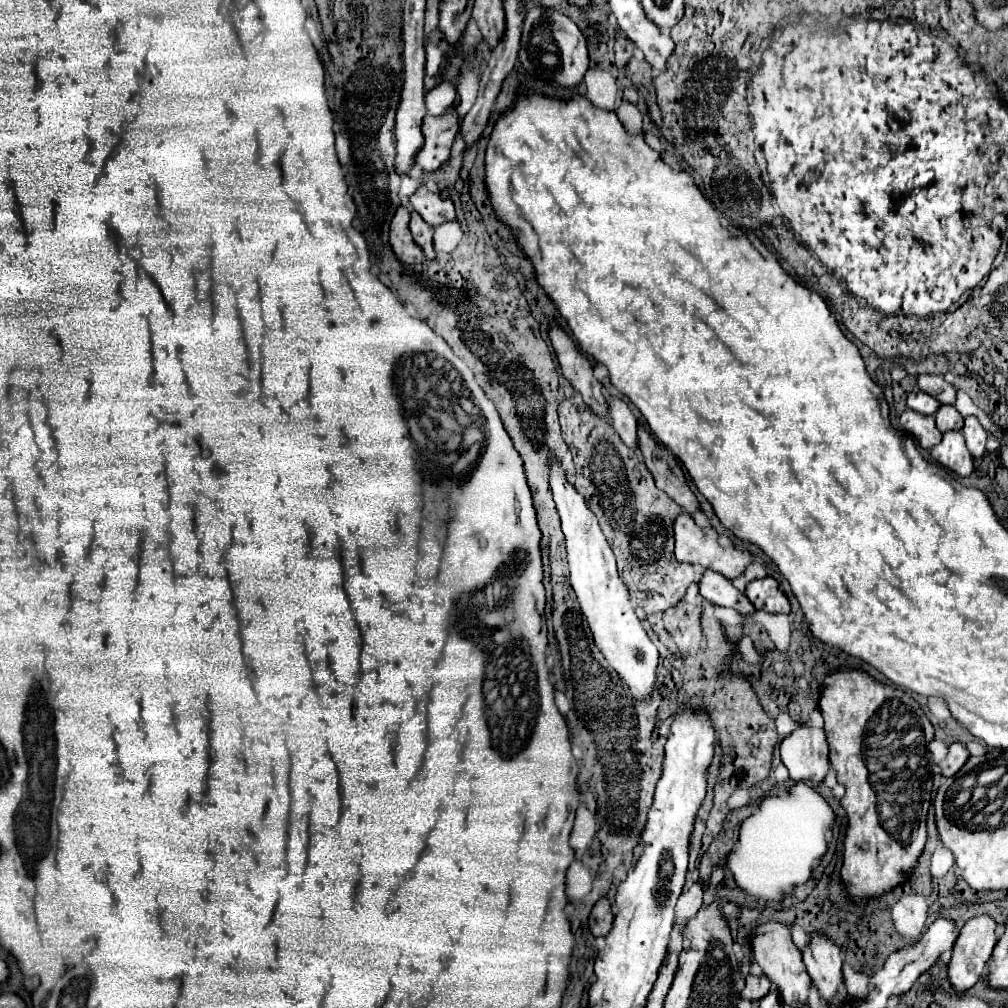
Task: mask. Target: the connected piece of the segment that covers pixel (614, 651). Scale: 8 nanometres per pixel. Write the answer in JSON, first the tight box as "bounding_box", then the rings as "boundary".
{"bounding_box":[548,459,660,701],"boundary":[[[550,459],[548,465],[552,469],[550,485],[554,493],[554,503],[558,507],[562,531],[566,537],[570,583],[578,597],[580,611],[588,621],[596,623],[596,627],[592,629],[594,643],[606,657],[608,665],[618,673],[622,683],[630,689],[630,695],[636,701],[648,701],[656,689],[656,669],[660,653],[634,613],[630,593],[618,575],[614,553],[596,521],[596,515],[588,509],[586,499],[574,489],[574,485],[566,481],[560,463]]]}

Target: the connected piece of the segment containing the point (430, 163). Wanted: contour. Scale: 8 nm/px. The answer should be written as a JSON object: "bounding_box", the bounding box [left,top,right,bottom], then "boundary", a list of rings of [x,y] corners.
{"bounding_box":[416,107,462,173],"boundary":[[[454,107],[446,109],[438,117],[428,115],[422,123],[422,133],[424,133],[426,143],[420,149],[420,153],[416,155],[416,165],[424,167],[424,171],[428,171],[428,173],[440,169],[450,157],[454,137],[460,131],[460,123],[462,123],[462,119],[458,117]]]}

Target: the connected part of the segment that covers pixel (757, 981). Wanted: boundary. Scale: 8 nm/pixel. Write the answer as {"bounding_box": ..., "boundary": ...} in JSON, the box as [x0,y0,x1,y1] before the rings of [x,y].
{"bounding_box":[742,975,770,1001],"boundary":[[[748,975],[746,977],[746,987],[742,991],[742,997],[744,999],[750,999],[750,1001],[756,1001],[756,999],[762,999],[766,993],[770,991],[770,983],[766,977],[754,977],[754,975]]]}

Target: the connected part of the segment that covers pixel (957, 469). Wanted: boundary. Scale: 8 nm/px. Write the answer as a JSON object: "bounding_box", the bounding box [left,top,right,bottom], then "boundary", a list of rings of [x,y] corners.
{"bounding_box":[932,431,974,477],"boundary":[[[960,431],[944,433],[942,441],[932,449],[932,457],[948,467],[950,471],[966,477],[974,469],[974,457],[968,453],[968,447],[964,443],[964,435]]]}

